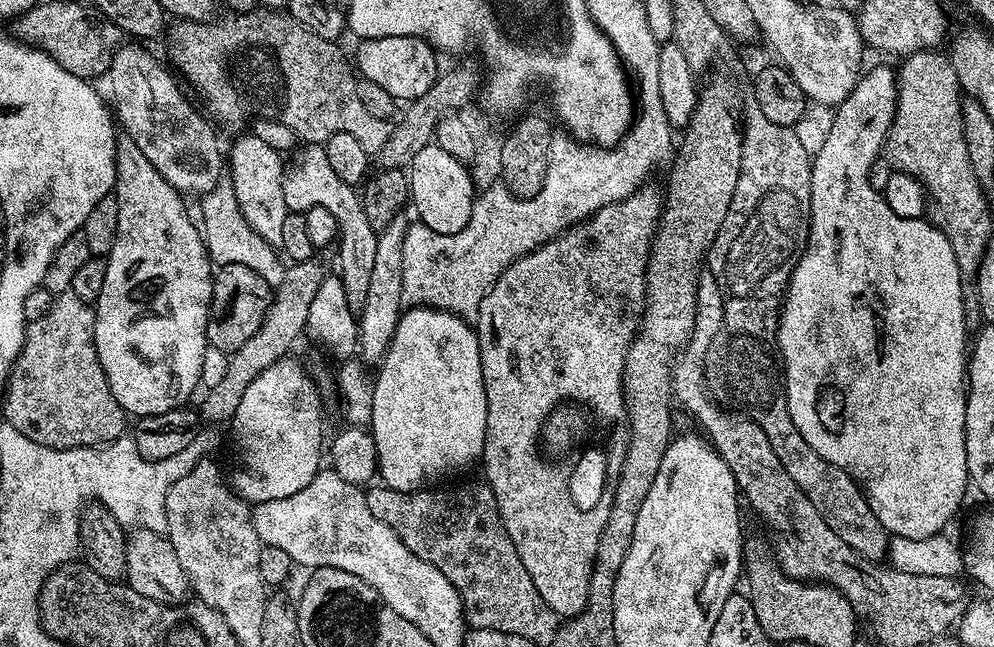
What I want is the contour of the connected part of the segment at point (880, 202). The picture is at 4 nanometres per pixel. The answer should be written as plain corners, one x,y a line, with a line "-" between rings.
874,68
869,74
867,71
867,74
857,81
852,93
835,109
826,142
823,143
822,148
818,150
816,155
812,156
812,181
810,182
810,214
812,218
808,221
808,247
805,248
803,256
797,262
795,270
792,271
792,277
788,279
788,290
782,301
774,344
780,347
780,356
784,359
784,368
782,364
784,393
790,410
790,418
794,418
794,426
798,426
798,434
802,434
802,438
806,438
806,442
810,442
812,449
818,450
818,454
822,454
822,458
826,458
826,462
830,462
846,474
850,474
852,481
859,484
860,491
868,499
870,510
874,510
874,518
878,518
878,522
882,522
882,526
889,534
902,538
925,540
931,536
939,536
947,529
944,527
951,522
952,515
959,510
960,503
964,500
964,491
969,491
970,488
968,467
966,466
966,398
968,397
966,391
966,353
970,348
970,336
967,336
970,329
968,323
964,321
964,284
960,278
958,262
954,262
954,250
950,250
950,242
946,238
946,234
939,232
927,219
898,218
898,214
894,214
894,210
890,210
890,206
886,206
883,195
871,186
869,176
871,164
881,155
884,139
888,136
892,119
896,113
896,78
897,73
893,69
891,72
888,68

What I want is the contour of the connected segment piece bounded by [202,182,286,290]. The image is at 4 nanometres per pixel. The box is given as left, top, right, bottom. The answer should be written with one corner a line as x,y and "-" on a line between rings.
221,182
217,184
215,190
203,197
202,203
204,203
202,235
204,244
208,248
208,259
212,261
213,265
250,266
250,270
254,270
254,274
261,276
275,290
278,282
282,282
284,277
285,261
275,247
264,241
249,226
236,201
235,190
232,189
231,183

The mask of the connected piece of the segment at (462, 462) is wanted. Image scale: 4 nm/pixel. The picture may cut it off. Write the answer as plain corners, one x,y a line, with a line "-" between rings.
412,306
401,311
400,321
396,323
396,329
392,340
388,343
388,349
384,352
384,359
379,361
380,373
374,376
372,387
372,421
370,431
372,441
376,447
376,470
383,487
402,490
403,492
418,492
435,485
443,476
451,472
460,472
468,468
472,463
479,461
484,455
484,443
486,442
486,390
482,382
482,362
480,361
480,347
476,337
475,327
465,317
456,316
452,312
443,312
440,308
426,308

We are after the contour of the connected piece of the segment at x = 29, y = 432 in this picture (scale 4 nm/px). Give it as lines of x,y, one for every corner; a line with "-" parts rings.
71,290
59,293
42,318
27,321
24,341
18,358
12,363
12,373
8,383
3,385
4,416
3,419
14,430
22,430
26,438
51,448
99,448
110,441
125,435
124,408
114,398
110,382
98,362
98,350
94,346
94,318
96,309
93,305
82,302

